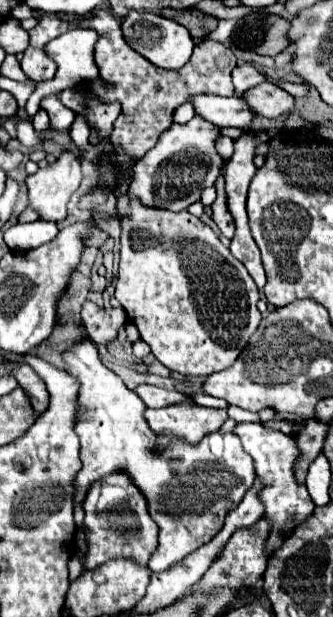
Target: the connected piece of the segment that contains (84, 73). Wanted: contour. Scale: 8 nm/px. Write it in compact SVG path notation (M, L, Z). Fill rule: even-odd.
M73 27L67 33L51 39L47 43L45 53L57 63L57 75L52 80L42 81L37 84L35 91L30 95L25 110L29 116L33 117L39 110L41 98L56 94L64 89L72 88L81 81L95 81L99 79L99 71L95 67L95 43L99 41L99 33L95 29L83 29L83 27Z

